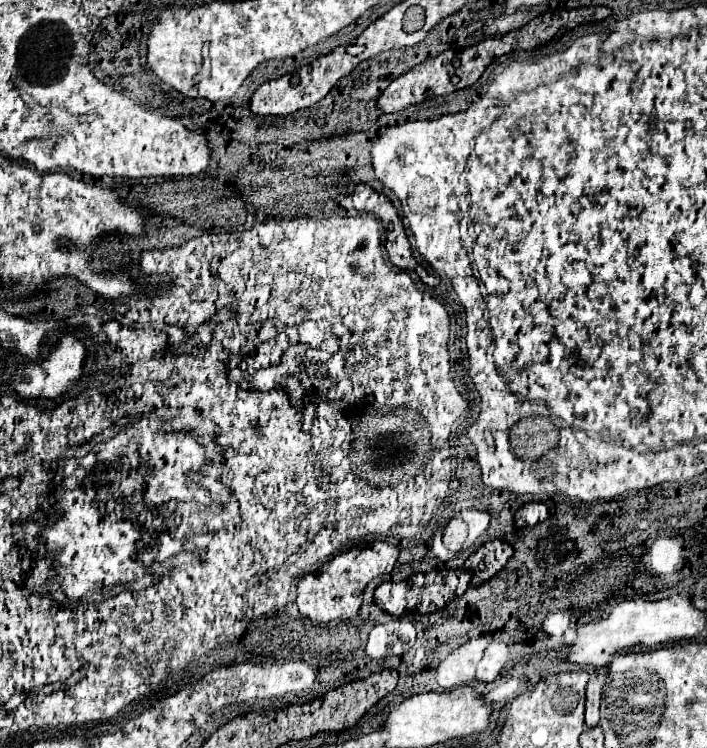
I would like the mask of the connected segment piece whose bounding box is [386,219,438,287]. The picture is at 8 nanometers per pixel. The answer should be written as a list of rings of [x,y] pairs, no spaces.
[[[400,219],[386,229],[386,251],[388,251],[390,261],[392,261],[396,267],[400,267],[400,269],[404,269],[404,271],[414,271],[414,273],[418,273],[418,277],[420,277],[426,285],[430,285],[430,287],[438,285],[438,279],[434,279],[432,275],[428,275],[428,273],[424,271],[424,267],[416,263],[416,259],[414,259],[414,255],[412,255],[412,251],[410,251],[410,243],[408,243],[406,231],[404,231]]]

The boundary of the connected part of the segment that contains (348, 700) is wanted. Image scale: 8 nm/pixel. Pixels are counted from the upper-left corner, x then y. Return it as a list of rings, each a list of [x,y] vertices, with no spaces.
[[[382,669],[366,679],[358,679],[334,689],[334,731],[356,725],[364,711],[386,697],[396,687],[396,683],[398,671]]]

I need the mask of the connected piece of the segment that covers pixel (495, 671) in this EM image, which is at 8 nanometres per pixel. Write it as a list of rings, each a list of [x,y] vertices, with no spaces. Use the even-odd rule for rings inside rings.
[[[493,642],[486,647],[482,661],[477,665],[476,679],[478,681],[494,681],[500,675],[508,659],[509,646],[502,642]]]

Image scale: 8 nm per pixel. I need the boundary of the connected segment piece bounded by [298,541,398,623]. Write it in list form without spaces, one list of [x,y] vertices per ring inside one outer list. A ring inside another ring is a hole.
[[[376,541],[372,545],[358,545],[342,551],[332,561],[324,563],[316,573],[308,573],[298,583],[298,609],[314,623],[326,623],[332,619],[346,619],[358,613],[362,605],[362,593],[366,585],[382,573],[392,573],[398,559],[398,547]]]

